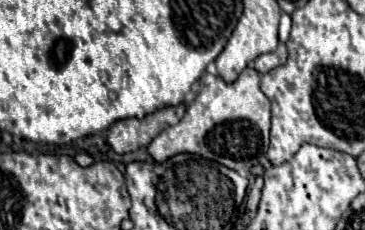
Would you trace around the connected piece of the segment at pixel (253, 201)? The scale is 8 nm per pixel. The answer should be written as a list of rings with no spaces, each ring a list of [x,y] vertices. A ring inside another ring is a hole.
[[[256,177],[256,183],[254,183],[254,187],[252,187],[252,191],[248,193],[248,199],[246,199],[246,209],[248,211],[256,211],[258,209],[260,193],[262,193],[262,177]]]

